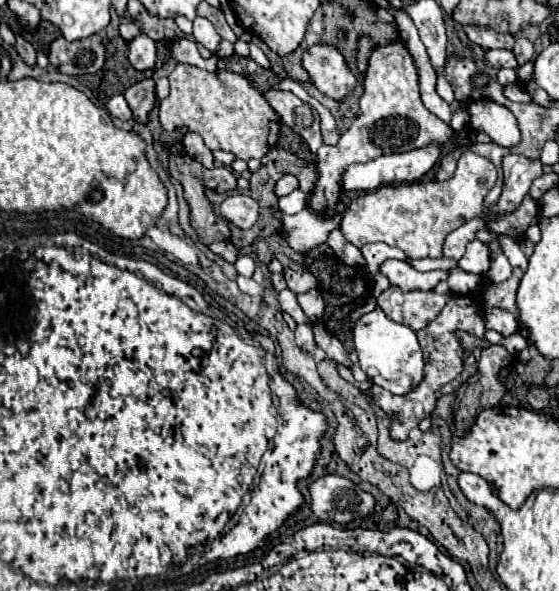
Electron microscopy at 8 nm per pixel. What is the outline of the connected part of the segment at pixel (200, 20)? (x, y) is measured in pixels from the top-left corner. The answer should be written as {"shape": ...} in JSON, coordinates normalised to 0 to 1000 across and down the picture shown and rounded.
{"shape":[[[349,29],[349,36],[345,36],[345,63],[349,63],[352,73],[367,76],[377,90],[385,90],[385,83],[392,80],[392,69],[395,69],[395,63],[385,52],[381,39],[374,32],[367,32],[367,29]]]}

